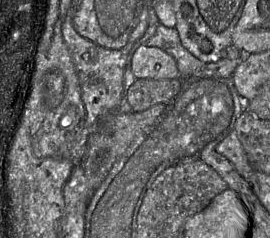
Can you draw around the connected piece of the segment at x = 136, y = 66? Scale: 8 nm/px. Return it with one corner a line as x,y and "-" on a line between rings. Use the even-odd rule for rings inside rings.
140,46
135,51
130,66
136,79
178,78
175,59
158,47

